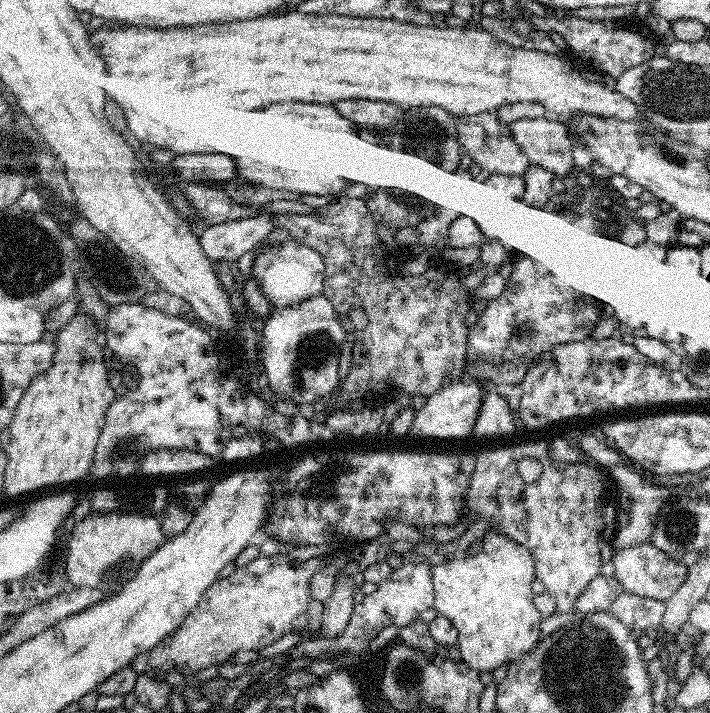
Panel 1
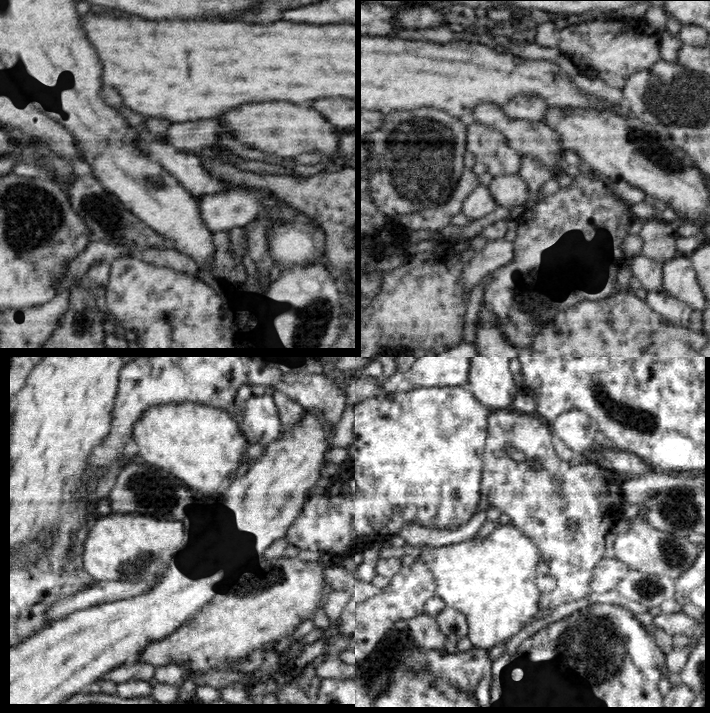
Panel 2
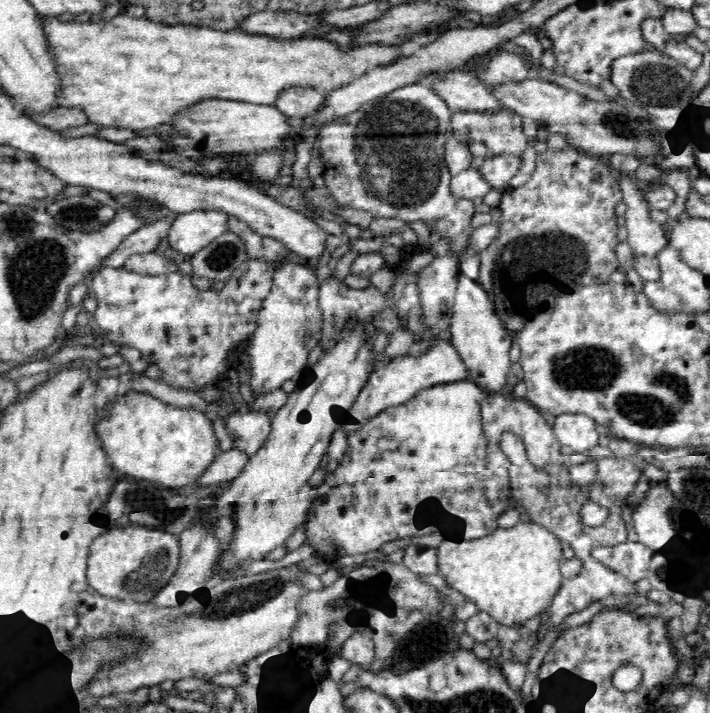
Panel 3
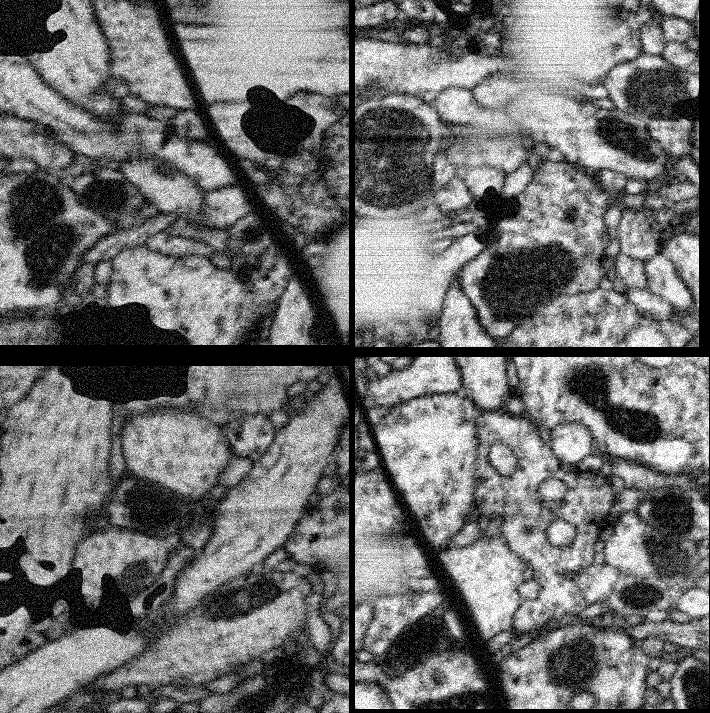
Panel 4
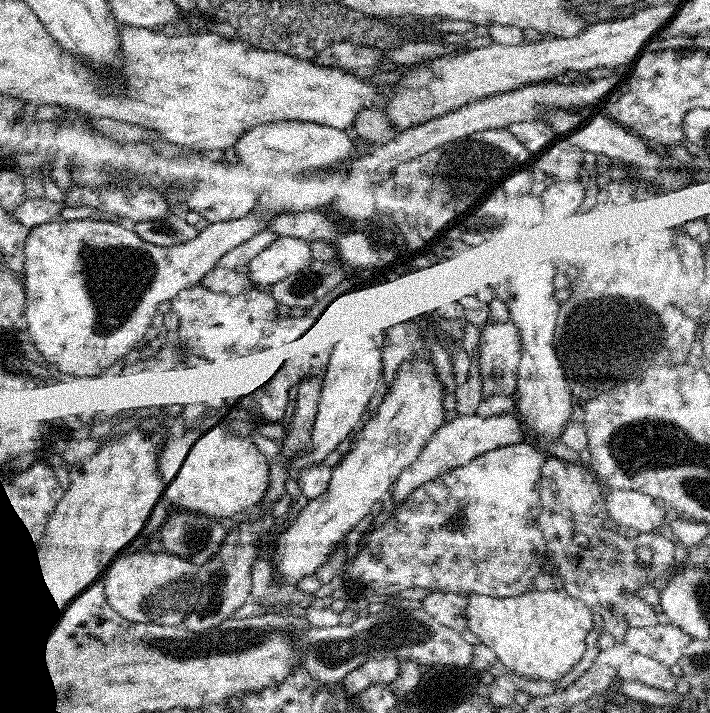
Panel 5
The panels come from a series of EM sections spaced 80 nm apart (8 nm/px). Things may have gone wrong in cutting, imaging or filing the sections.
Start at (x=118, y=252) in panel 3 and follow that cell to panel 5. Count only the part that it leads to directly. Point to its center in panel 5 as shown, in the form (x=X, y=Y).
(x=242, y=255)

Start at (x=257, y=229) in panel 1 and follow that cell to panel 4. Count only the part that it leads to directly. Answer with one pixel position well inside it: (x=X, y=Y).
(x=223, y=206)

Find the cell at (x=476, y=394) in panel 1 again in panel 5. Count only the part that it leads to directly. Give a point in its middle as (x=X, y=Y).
(x=456, y=443)

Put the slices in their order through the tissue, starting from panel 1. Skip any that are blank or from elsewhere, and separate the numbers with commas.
1, 2, 4, 3, 5

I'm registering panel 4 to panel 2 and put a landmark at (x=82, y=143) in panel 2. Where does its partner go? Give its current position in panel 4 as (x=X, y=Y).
(x=94, y=132)

